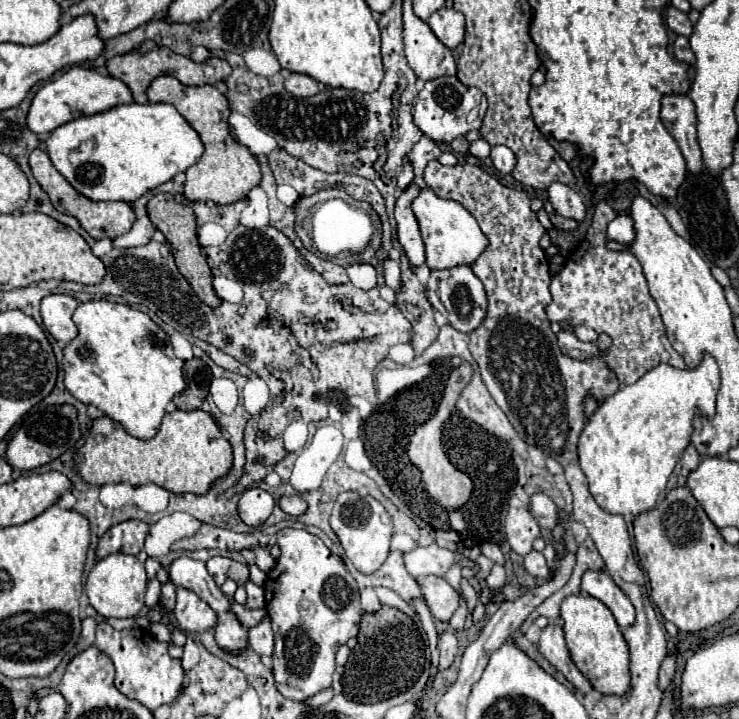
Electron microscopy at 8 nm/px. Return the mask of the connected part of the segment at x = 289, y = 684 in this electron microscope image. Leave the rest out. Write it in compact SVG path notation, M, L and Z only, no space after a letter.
M282 529L278 531L278 545L282 549L280 559L274 569L268 573L264 591L266 591L266 611L274 629L274 681L278 691L294 701L306 701L312 695L328 689L334 675L334 655L340 645L350 637L358 635L358 623L362 617L358 585L354 577L346 571L344 561L334 555L320 537L310 535L306 529Z

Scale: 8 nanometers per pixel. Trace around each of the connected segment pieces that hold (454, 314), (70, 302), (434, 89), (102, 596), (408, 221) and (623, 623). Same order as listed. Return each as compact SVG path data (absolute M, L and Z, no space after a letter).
M456 265L450 269L434 269L430 271L430 279L426 285L426 295L428 301L436 311L440 311L454 329L462 333L474 331L486 315L486 291L480 279L472 273L468 265Z
M48 295L42 299L42 321L46 331L60 343L68 343L76 337L78 329L72 321L72 313L78 301L70 295Z
M440 77L428 81L424 89L418 93L418 101L414 105L414 123L432 141L450 143L456 137L466 135L468 131L480 129L486 107L486 97L480 89L466 87L456 77Z
M114 553L94 565L86 581L86 595L98 615L106 619L112 619L112 617L124 619L124 617L136 617L142 611L146 585L148 585L148 577L146 577L144 565L134 555Z
M410 185L406 191L402 191L400 199L396 201L396 209L394 209L394 217L396 217L396 233L398 233L398 241L412 265L412 271L416 271L420 265L426 263L424 257L424 243L418 231L418 221L410 209L412 199L416 197L418 187Z
M588 569L582 575L582 591L600 599L616 617L620 627L628 627L634 623L634 607L626 593L612 581L608 571L592 571Z

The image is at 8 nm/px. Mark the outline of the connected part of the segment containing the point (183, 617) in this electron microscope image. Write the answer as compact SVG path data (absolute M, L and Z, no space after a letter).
M176 589L176 623L186 633L202 633L216 625L216 613L190 589Z

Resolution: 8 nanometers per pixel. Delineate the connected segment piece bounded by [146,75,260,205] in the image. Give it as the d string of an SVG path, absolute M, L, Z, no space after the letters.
M172 75L156 77L148 91L150 103L170 103L178 109L178 113L192 125L192 129L200 135L204 145L204 155L198 163L186 169L186 183L184 183L184 197L190 201L214 201L220 205L234 203L246 197L246 193L260 183L260 167L256 157L250 151L234 141L228 131L228 99L218 93L212 85L200 87L186 87Z

